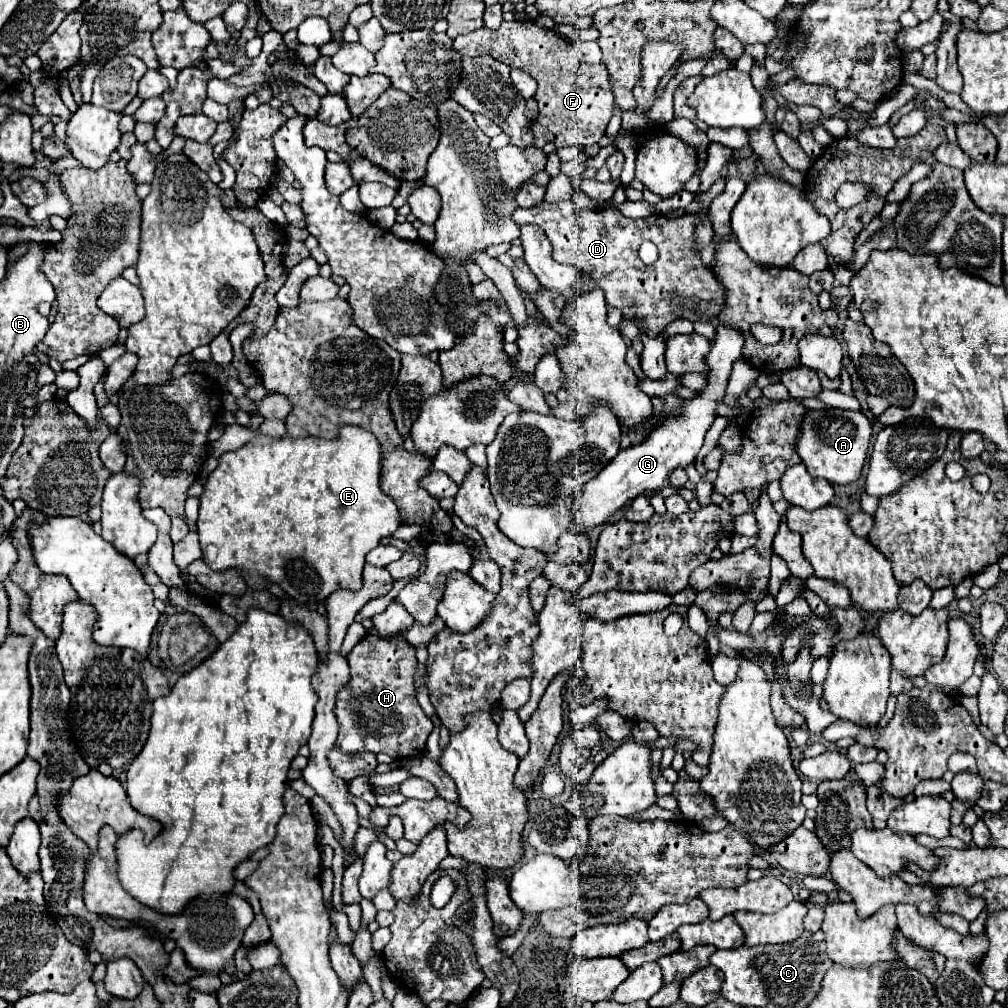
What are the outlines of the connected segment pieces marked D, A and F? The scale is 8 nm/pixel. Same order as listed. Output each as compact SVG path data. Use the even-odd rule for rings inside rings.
M562 200L556 204L542 202L540 206L530 208L530 210L518 208L512 214L512 220L518 226L532 224L532 226L542 228L552 244L552 258L560 264L572 264L580 272L586 272L590 278L594 278L598 288L604 290L608 306L622 310L622 314L628 318L636 318L636 316L646 318L646 330L650 336L658 334L660 330L666 328L668 322L678 320L678 318L686 318L692 322L716 320L716 316L726 306L726 290L724 290L722 282L718 280L718 276L714 276L714 268L706 266L702 262L700 250L694 250L694 242L696 242L694 230L702 222L702 218L698 218L698 214L684 214L680 218L668 218L666 214L654 212L648 218L634 220L634 218L622 216L614 206L588 210L588 208L578 208L572 200ZM644 240L654 242L660 250L660 258L650 266L646 266L638 258L638 248Z
M808 410L798 428L796 452L814 478L824 478L832 484L850 484L864 468L870 436L870 420L858 410Z
M514 20L502 22L498 30L478 28L470 34L458 36L454 40L454 48L462 56L480 56L490 54L492 58L508 64L510 68L524 68L528 70L536 82L538 90L534 98L540 106L540 116L532 122L534 130L534 146L542 148L546 142L554 142L558 148L574 146L574 144L596 144L608 120L612 118L612 104L614 96L608 84L606 66L588 66L576 60L574 44L570 38L556 34L554 30L542 28L532 20ZM514 60L522 66L514 66Z

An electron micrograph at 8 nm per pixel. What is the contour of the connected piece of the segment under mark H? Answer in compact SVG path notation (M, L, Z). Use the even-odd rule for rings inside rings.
M366 634L348 654L348 664L350 682L338 692L334 708L340 726L336 748L348 754L384 752L394 760L426 754L426 740L434 724L416 700L416 648L402 636L382 640L376 634Z

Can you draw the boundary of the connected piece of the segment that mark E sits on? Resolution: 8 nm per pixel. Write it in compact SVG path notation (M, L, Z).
M340 424L338 426L338 438L326 440L326 438L316 438L316 436L306 436L306 438L292 438L292 436L282 436L282 438L272 438L264 434L256 434L252 442L244 444L238 450L224 452L218 458L218 466L214 472L208 474L204 492L200 496L200 516L198 516L198 536L200 536L200 546L204 552L204 560L212 570L226 570L226 568L236 568L242 572L246 580L247 587L252 590L267 589L270 582L280 584L280 588L292 596L298 602L318 602L328 598L334 590L338 588L360 588L362 586L362 568L364 568L364 556L380 544L382 538L390 536L402 522L400 522L400 512L394 500L382 492L380 488L380 474L382 474L382 446L376 440L376 436L362 428L362 426L350 426L350 424Z

